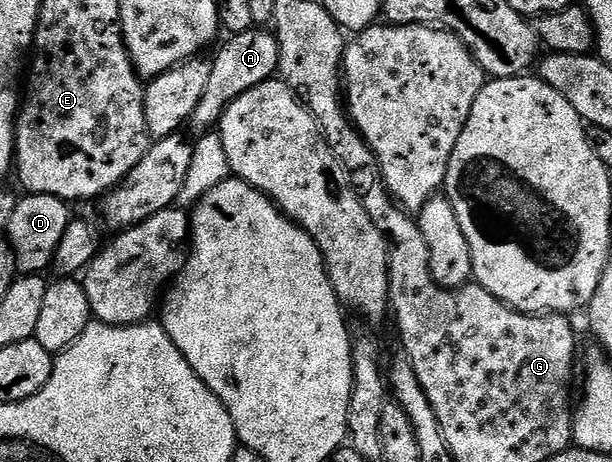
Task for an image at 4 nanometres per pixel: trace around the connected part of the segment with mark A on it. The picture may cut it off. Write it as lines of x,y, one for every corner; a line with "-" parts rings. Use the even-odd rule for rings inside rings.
255,27
233,34
229,40
230,42
212,57
208,87
204,87
204,95
200,95
200,103
196,103
196,111
192,111
190,116
188,125
189,128
195,129
195,134
201,135
213,130
222,120
226,108
236,99
240,99
244,91
252,91
252,87
271,80
278,72
278,39
273,32

